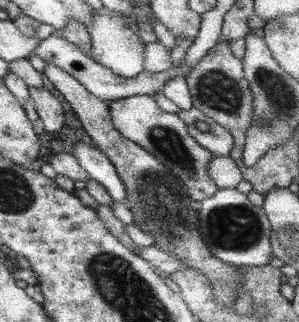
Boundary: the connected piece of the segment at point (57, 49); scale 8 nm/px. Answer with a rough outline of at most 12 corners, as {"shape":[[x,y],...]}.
{"shape":[[57,33],[35,50],[106,101],[159,93],[189,66],[127,78]]}

